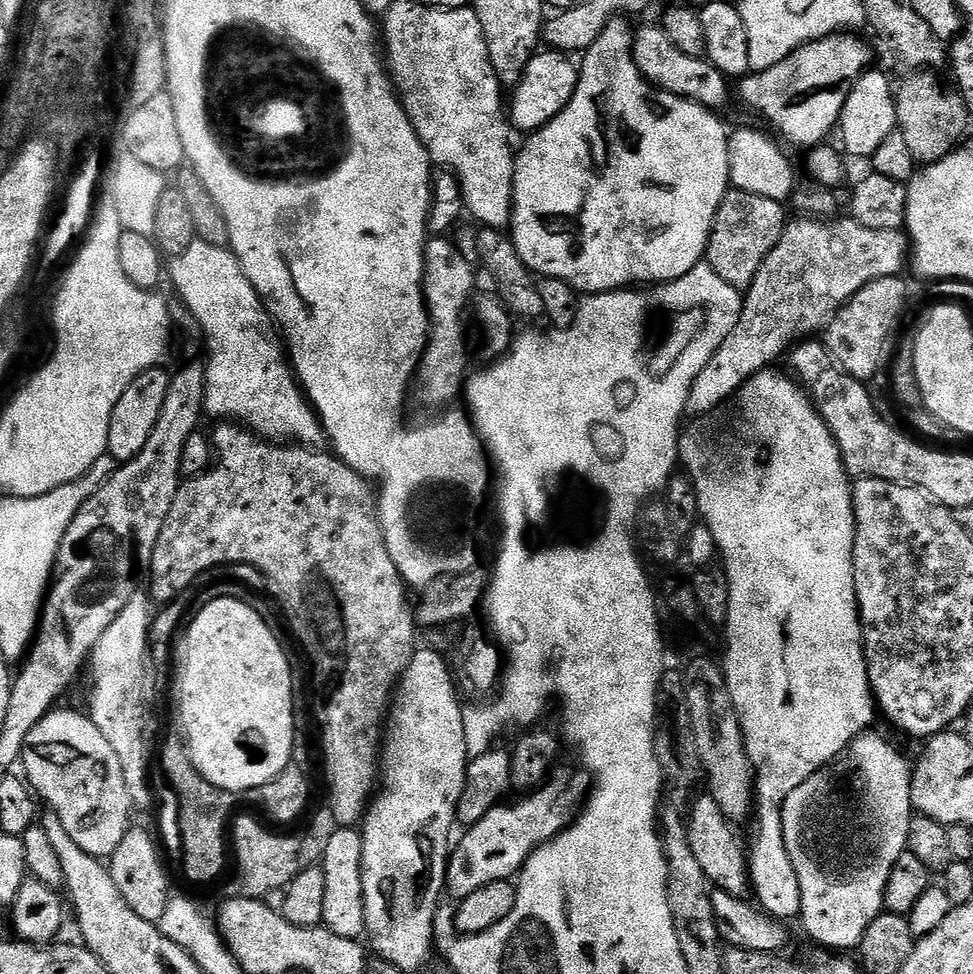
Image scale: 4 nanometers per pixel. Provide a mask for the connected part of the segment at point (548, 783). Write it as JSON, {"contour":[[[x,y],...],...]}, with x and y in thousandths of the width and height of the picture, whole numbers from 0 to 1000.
{"contour":[[[595,787],[575,789],[551,812],[534,819],[531,825],[518,823],[506,830],[495,844],[480,851],[476,855],[478,858],[468,863],[456,898],[459,919],[465,919],[466,925],[478,924],[492,912],[525,905],[549,872],[568,862],[588,845],[590,836],[599,831],[606,816],[606,798]]]}

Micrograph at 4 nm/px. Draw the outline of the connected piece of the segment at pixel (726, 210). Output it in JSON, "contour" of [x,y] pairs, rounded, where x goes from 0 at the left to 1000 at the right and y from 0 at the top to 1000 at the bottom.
{"contour":[[[749,195],[746,198],[743,207],[734,220],[726,260],[726,269],[734,277],[734,281],[742,285],[742,290],[750,290],[750,294],[762,298],[768,298],[773,293],[775,281],[779,281],[783,269],[787,269],[787,261],[791,261],[791,257],[800,253],[800,244],[804,244],[808,229],[806,214],[807,210],[795,203],[779,203],[779,199],[767,199],[755,195]]]}

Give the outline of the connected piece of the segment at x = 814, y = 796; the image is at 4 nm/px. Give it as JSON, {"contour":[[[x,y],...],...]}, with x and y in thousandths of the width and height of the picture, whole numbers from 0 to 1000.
{"contour":[[[900,749],[887,752],[886,755],[878,757],[874,766],[867,773],[860,776],[854,784],[838,793],[812,819],[808,819],[806,834],[804,835],[804,852],[806,853],[806,863],[808,873],[812,877],[812,885],[816,889],[816,897],[820,897],[820,910],[822,911],[822,939],[821,948],[826,948],[826,953],[840,965],[840,970],[851,975],[872,975],[879,974],[883,970],[886,959],[890,959],[890,951],[898,947],[904,937],[910,935],[909,919],[911,918],[911,906],[915,906],[915,893],[919,893],[919,885],[929,876],[933,870],[933,857],[935,856],[935,844],[939,837],[937,829],[937,789],[935,780],[928,776],[919,765],[913,760],[908,760],[900,753]]]}

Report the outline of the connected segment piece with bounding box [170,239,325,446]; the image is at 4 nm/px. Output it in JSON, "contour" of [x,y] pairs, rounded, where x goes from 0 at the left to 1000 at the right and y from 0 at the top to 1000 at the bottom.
{"contour":[[[202,245],[201,249],[196,251],[186,263],[176,268],[175,283],[176,279],[177,292],[181,295],[180,303],[198,320],[209,341],[209,348],[214,349],[214,357],[218,360],[218,367],[212,370],[211,424],[215,428],[226,427],[222,429],[246,433],[272,452],[303,454],[308,458],[328,457],[325,455],[334,451],[329,428],[317,414],[301,379],[294,373],[293,362],[292,366],[288,362],[289,350],[282,340],[282,330],[267,309],[267,303],[247,276],[243,262],[233,254],[214,252]]]}

